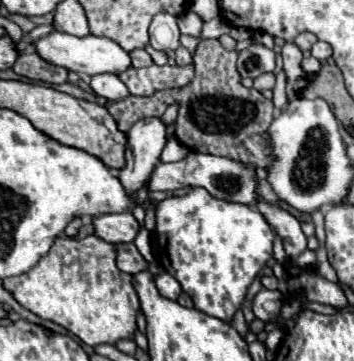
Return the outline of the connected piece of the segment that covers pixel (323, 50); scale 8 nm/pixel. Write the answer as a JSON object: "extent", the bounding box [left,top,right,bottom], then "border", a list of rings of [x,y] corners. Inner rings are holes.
{"extent":[311,42,333,62],"border":[[[317,42],[317,44],[311,48],[311,54],[313,54],[319,62],[325,62],[327,58],[331,58],[333,50],[331,50],[331,46],[329,46],[327,42]]]}

